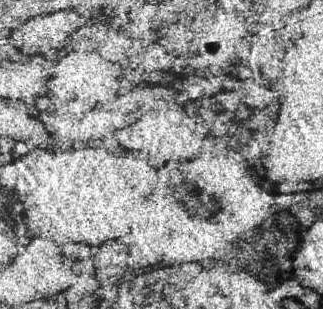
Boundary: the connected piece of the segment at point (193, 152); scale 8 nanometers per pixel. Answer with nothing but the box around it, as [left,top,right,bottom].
[114,111,204,169]

